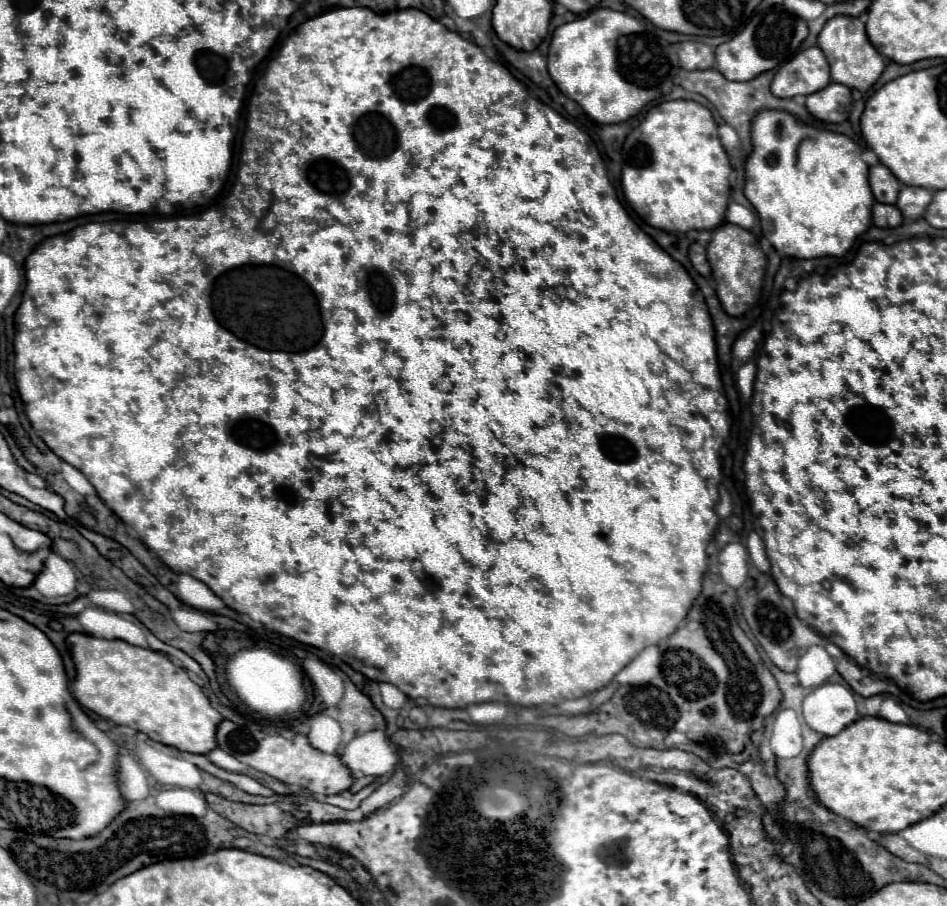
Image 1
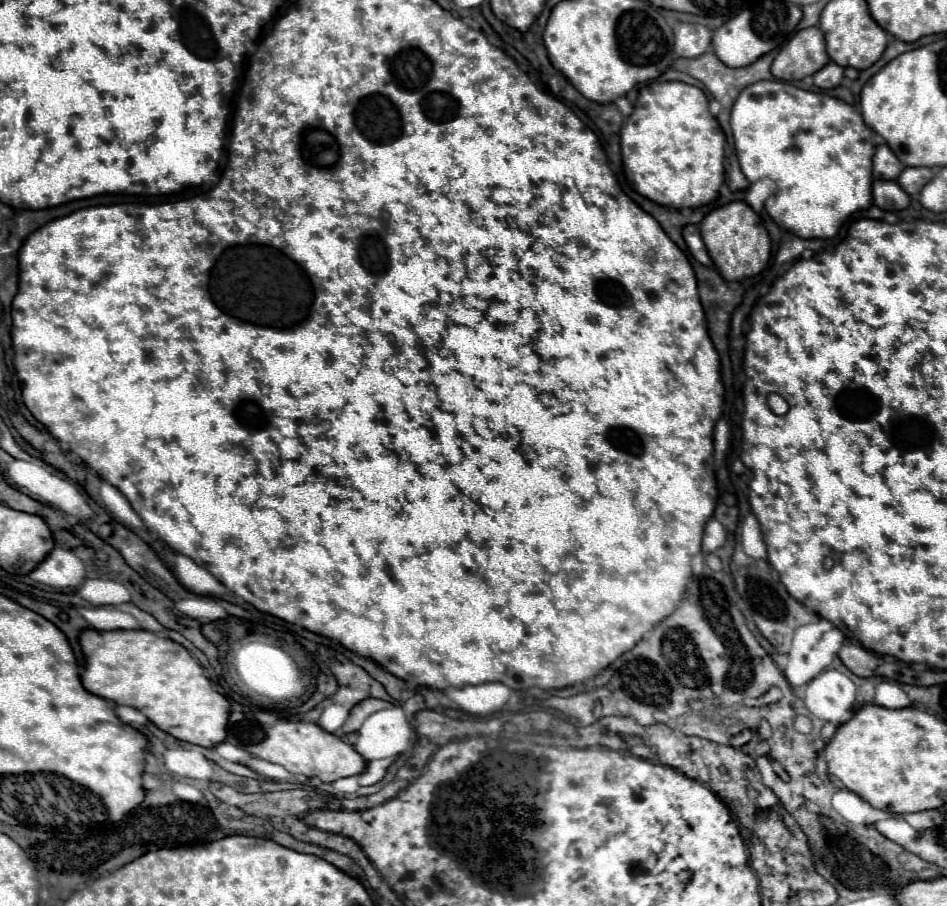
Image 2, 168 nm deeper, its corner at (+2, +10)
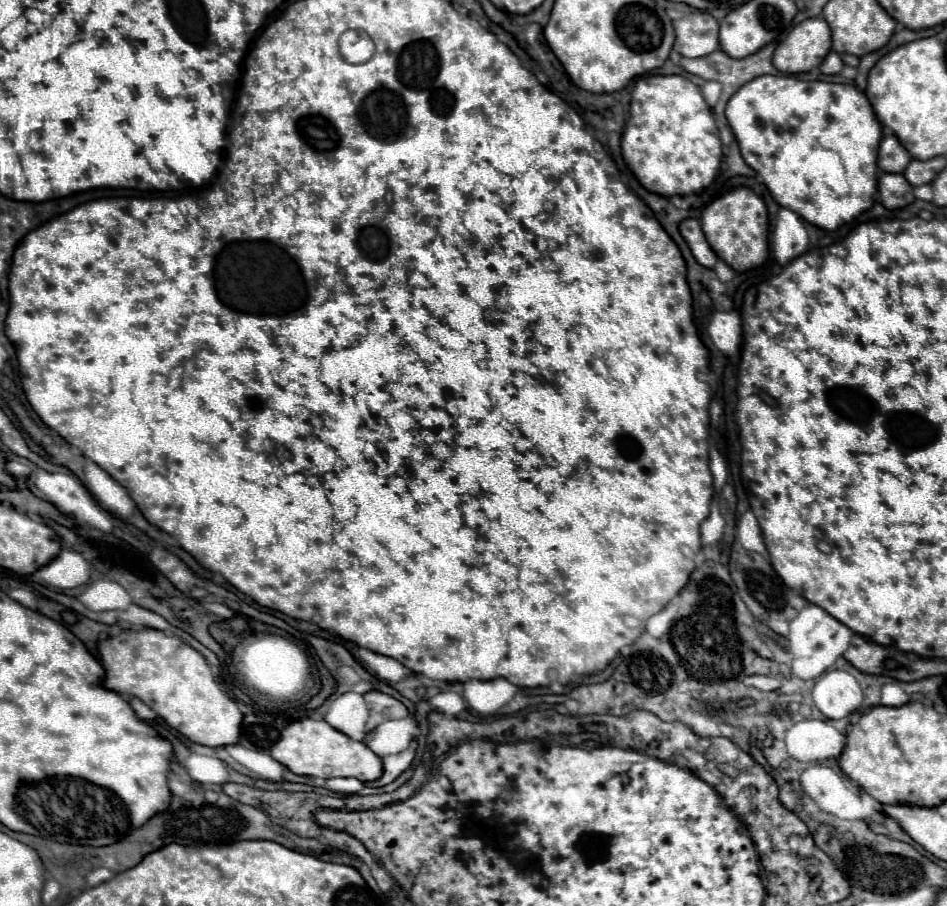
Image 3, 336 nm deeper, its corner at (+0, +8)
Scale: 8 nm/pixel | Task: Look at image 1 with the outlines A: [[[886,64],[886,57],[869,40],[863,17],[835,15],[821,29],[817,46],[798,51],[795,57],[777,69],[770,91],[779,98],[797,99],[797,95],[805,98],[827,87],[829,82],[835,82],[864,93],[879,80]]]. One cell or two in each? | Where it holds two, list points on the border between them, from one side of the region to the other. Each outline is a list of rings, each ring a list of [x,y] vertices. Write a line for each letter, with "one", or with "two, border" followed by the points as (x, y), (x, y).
A: two, border (817, 45), (829, 65), (831, 81)

